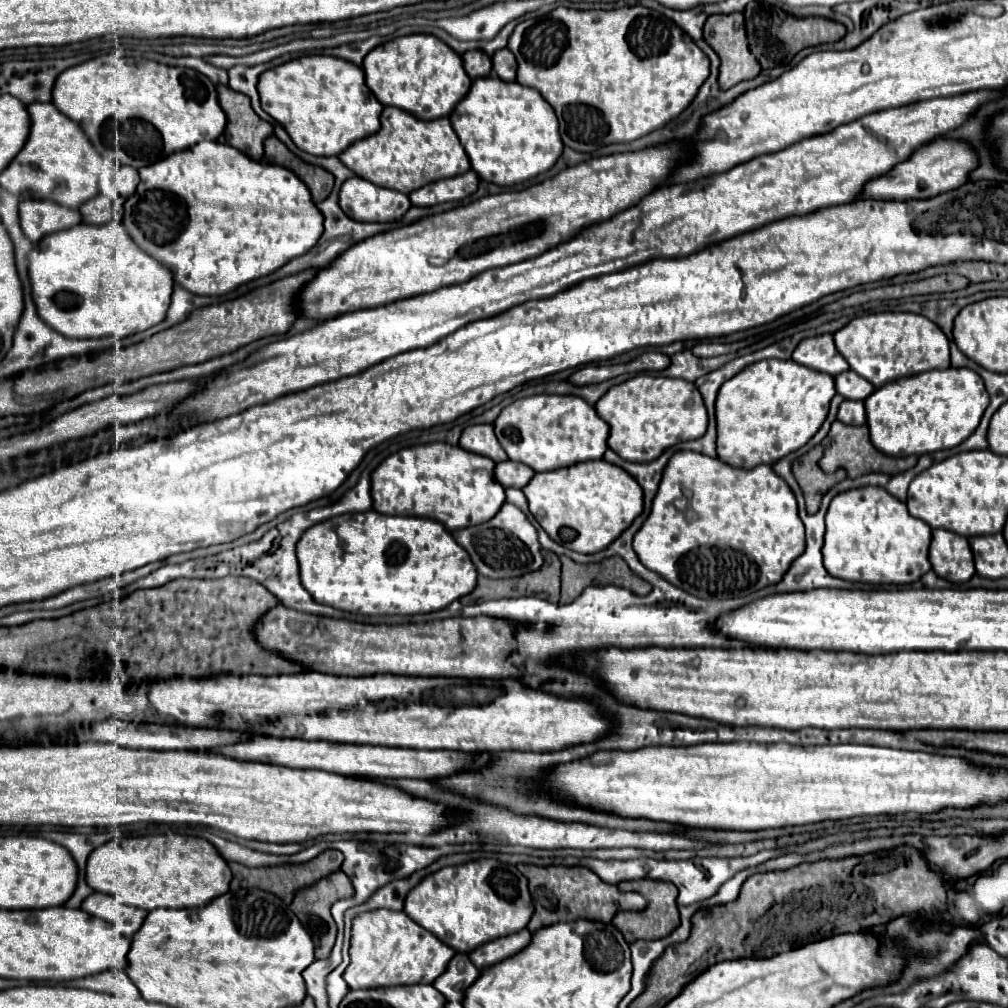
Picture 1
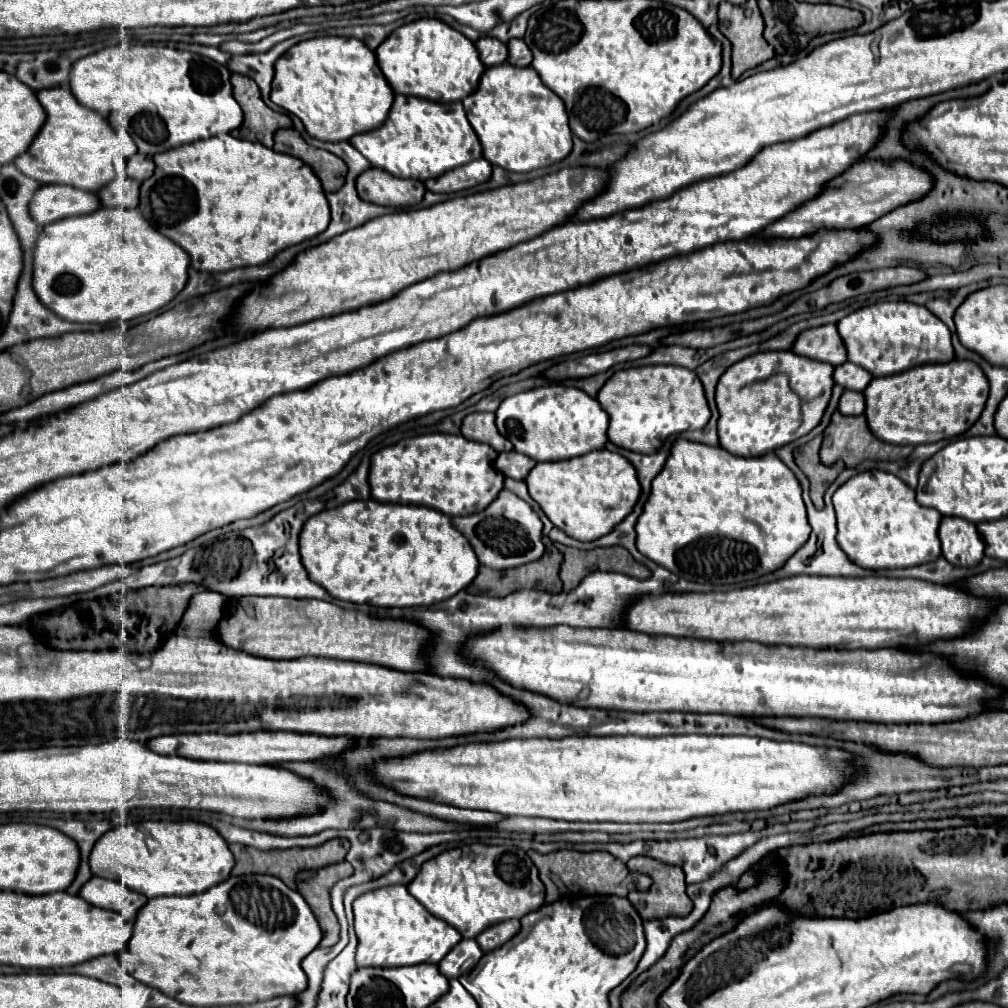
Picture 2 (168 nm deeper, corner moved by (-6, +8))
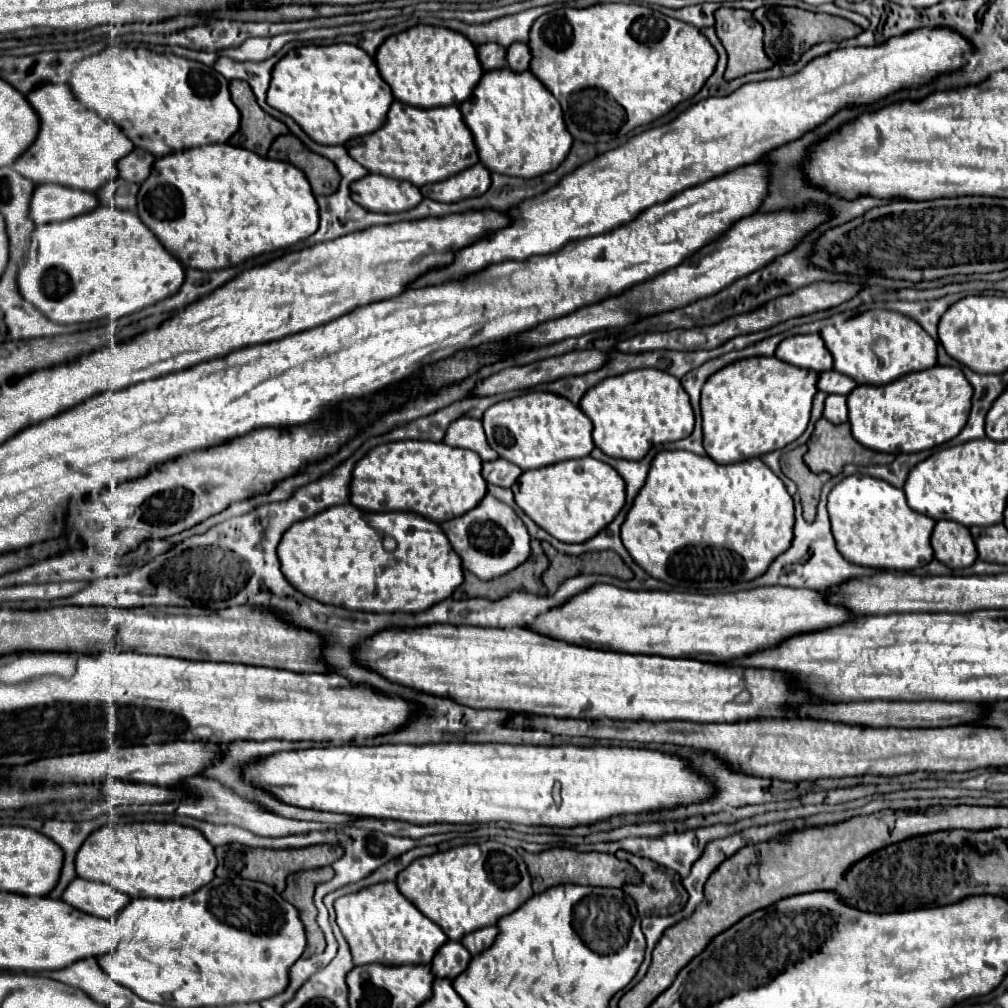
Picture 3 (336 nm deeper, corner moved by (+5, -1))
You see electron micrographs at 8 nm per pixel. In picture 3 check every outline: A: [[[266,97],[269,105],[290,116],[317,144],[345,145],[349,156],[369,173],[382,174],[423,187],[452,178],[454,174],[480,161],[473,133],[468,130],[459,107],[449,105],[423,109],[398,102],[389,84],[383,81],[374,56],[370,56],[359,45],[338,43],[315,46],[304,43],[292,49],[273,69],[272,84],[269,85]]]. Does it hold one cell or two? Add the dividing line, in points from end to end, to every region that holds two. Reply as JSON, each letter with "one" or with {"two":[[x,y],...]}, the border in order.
{"A":{"two":[[394,99],[389,107],[384,123],[380,127],[364,135],[351,137],[343,144]]}}

